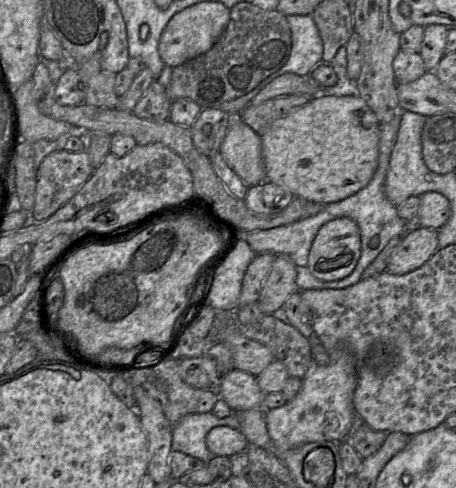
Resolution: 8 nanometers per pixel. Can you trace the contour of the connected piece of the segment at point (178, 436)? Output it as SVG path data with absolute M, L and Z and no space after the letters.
M212 412L184 416L173 427L172 451L179 451L208 463L215 456L207 448L206 435L217 426L240 429L235 412L226 418L217 418Z

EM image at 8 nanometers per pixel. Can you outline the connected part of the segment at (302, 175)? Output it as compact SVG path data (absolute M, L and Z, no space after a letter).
M323 90L308 104L275 121L261 136L266 180L309 201L329 204L364 188L378 165L380 123L358 95L335 96Z

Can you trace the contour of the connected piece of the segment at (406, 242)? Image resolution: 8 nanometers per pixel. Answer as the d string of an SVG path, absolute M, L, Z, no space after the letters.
M413 225L390 256L386 271L403 275L427 262L438 250L437 230Z

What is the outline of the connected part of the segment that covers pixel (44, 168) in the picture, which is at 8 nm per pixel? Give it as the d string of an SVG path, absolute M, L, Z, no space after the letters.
M58 149L47 155L40 163L36 174L35 203L30 212L31 220L41 222L52 216L79 191L93 171L85 150L69 152L65 149Z

